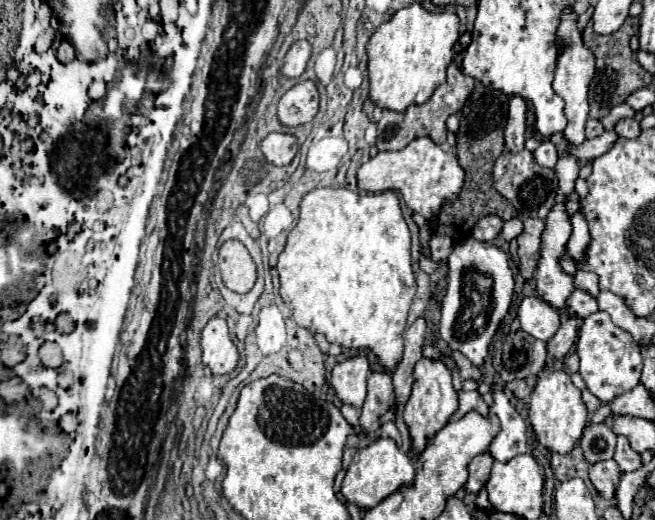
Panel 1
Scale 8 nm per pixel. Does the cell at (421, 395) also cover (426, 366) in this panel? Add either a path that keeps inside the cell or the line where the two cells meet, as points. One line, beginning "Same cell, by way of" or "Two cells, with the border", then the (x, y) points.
Same cell, by way of (425, 380)

